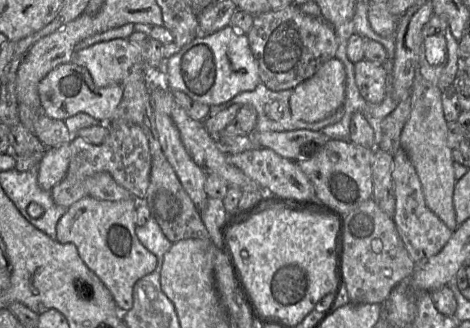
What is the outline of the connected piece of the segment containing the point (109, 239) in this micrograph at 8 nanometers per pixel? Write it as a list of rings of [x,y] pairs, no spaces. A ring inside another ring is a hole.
[[[87,195],[68,207],[56,226],[56,240],[76,246],[85,265],[104,283],[121,312],[133,307],[135,283],[157,266],[157,257],[136,235],[137,205],[135,197],[108,201]]]

